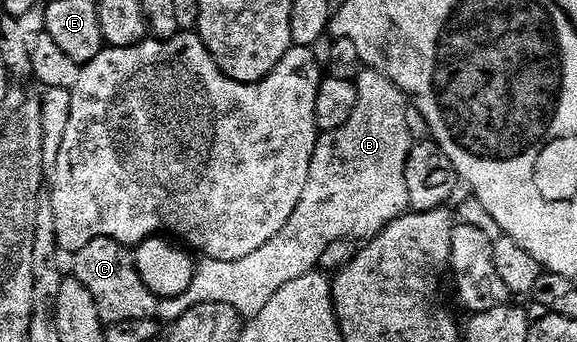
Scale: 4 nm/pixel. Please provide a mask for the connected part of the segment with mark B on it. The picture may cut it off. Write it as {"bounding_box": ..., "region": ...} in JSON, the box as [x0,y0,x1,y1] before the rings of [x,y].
{"bounding_box":[156,69,414,324],"region":[[[371,69],[361,70],[354,81],[358,93],[358,105],[354,105],[354,114],[342,129],[325,131],[317,138],[314,157],[310,161],[310,177],[306,177],[306,189],[302,189],[302,201],[298,201],[298,209],[290,213],[290,221],[282,225],[282,229],[273,239],[266,241],[262,249],[254,249],[250,257],[242,257],[238,261],[214,261],[201,258],[196,263],[196,272],[190,281],[190,289],[172,299],[160,299],[156,304],[156,315],[165,324],[176,323],[190,309],[198,305],[230,305],[238,314],[251,317],[266,309],[266,301],[274,297],[274,293],[288,287],[290,281],[298,281],[306,273],[317,270],[320,258],[326,245],[339,239],[355,239],[367,241],[373,239],[390,221],[405,214],[409,210],[406,193],[406,161],[412,152],[414,140],[410,137],[410,129],[406,126],[406,113],[410,106],[403,91],[394,85],[382,73]]]}

